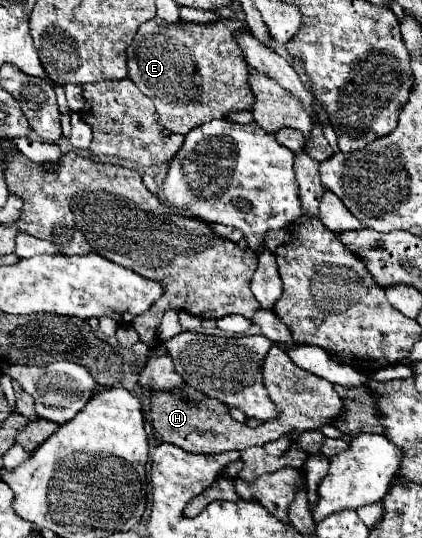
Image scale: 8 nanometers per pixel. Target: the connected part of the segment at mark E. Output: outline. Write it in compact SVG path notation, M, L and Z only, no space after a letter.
M161 17L145 21L127 49L127 71L129 79L155 103L161 125L173 133L187 135L191 129L211 119L227 119L235 111L253 109L253 91L249 87L249 65L235 39L235 33L245 31L241 19L211 21L211 23L165 23Z

